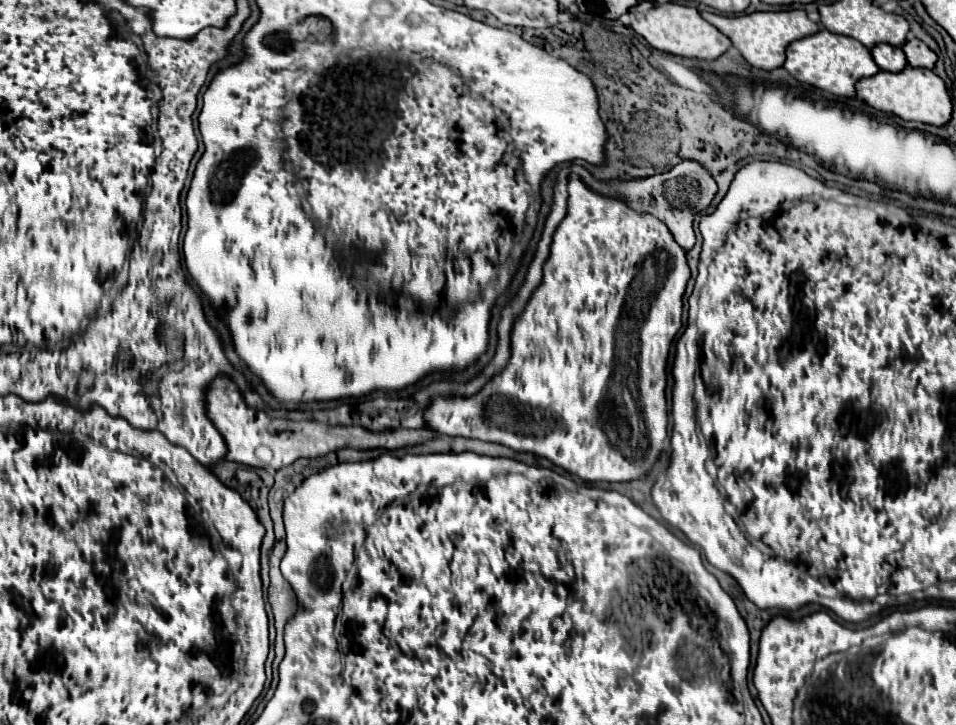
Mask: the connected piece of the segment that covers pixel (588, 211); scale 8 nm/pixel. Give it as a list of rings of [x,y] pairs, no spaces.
[[[569,177],[569,207],[567,215],[557,227],[553,235],[551,255],[543,267],[541,287],[529,299],[523,315],[517,319],[517,325],[511,333],[511,361],[501,375],[495,375],[479,393],[473,397],[445,397],[433,399],[429,409],[425,409],[425,425],[435,429],[439,435],[461,435],[473,437],[481,441],[501,443],[513,451],[529,451],[539,457],[547,457],[557,467],[579,475],[583,481],[631,481],[639,479],[651,471],[659,453],[665,449],[667,441],[667,401],[665,401],[665,385],[667,385],[667,353],[675,333],[681,329],[681,311],[683,311],[683,293],[689,281],[689,267],[685,261],[685,251],[673,241],[669,229],[657,221],[655,217],[645,217],[633,213],[625,203],[617,199],[603,197],[591,189],[587,189],[579,177]]]

